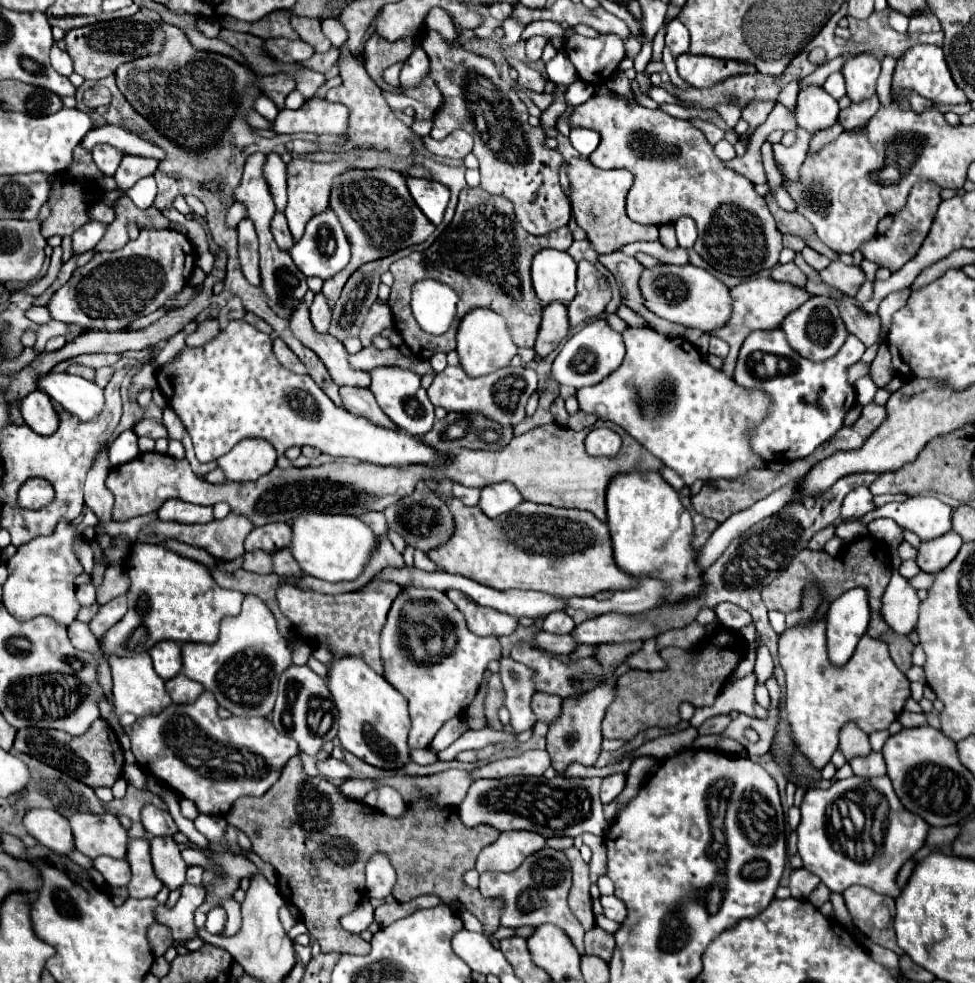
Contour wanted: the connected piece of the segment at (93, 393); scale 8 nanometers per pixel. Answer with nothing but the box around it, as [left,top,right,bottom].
[37,373,103,421]

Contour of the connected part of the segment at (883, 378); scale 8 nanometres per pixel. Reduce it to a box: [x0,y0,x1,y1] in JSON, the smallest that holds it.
[871,343,895,389]

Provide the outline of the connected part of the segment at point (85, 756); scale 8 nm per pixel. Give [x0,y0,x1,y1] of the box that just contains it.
[13,719,125,789]

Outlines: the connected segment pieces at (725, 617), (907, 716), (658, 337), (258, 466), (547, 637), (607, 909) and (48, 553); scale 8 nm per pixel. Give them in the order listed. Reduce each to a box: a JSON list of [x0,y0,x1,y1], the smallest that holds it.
[[717,603,753,631],[897,709,927,727],[577,327,769,485],[217,439,277,481],[535,631,577,655],[601,897,627,923],[3,521,83,625]]

